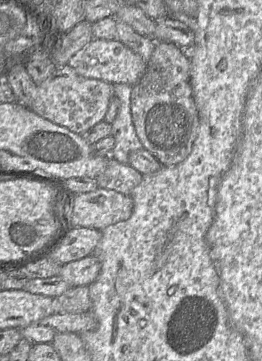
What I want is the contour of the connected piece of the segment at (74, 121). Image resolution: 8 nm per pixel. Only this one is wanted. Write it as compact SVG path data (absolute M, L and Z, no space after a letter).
M66 64L57 66L48 78L36 86L35 98L29 109L45 119L82 134L103 121L113 96L114 86L111 83L83 77L71 64Z

